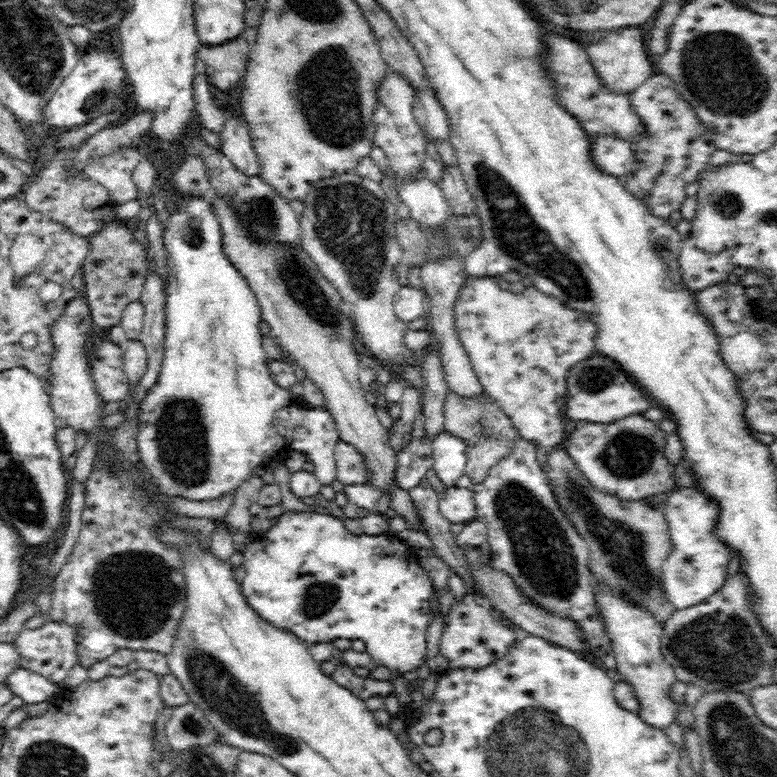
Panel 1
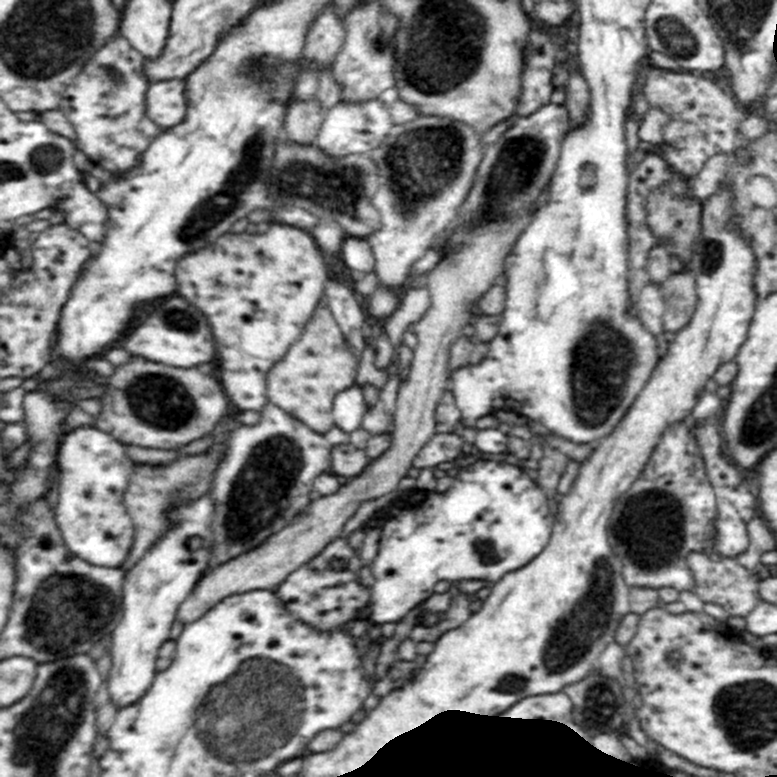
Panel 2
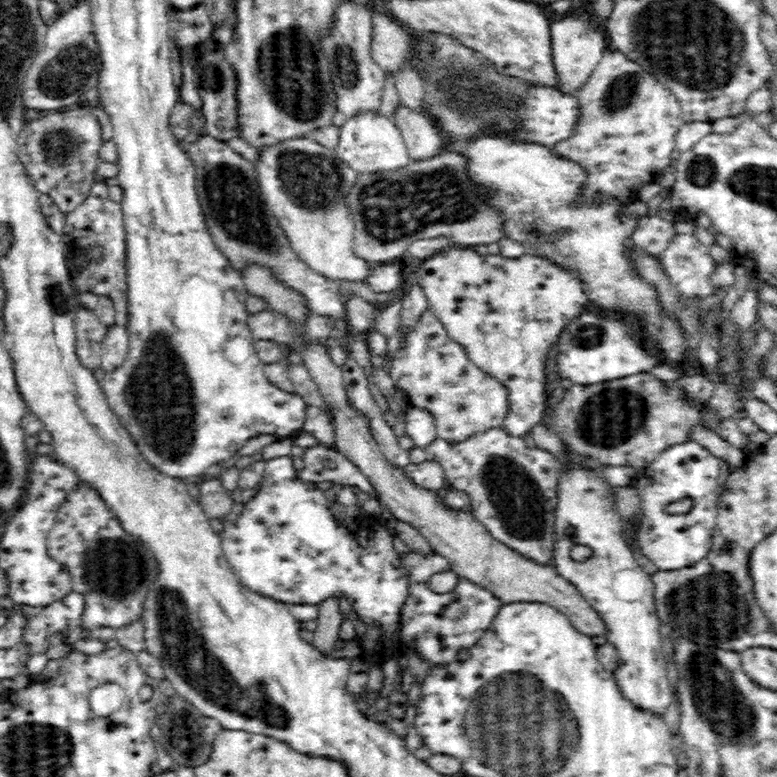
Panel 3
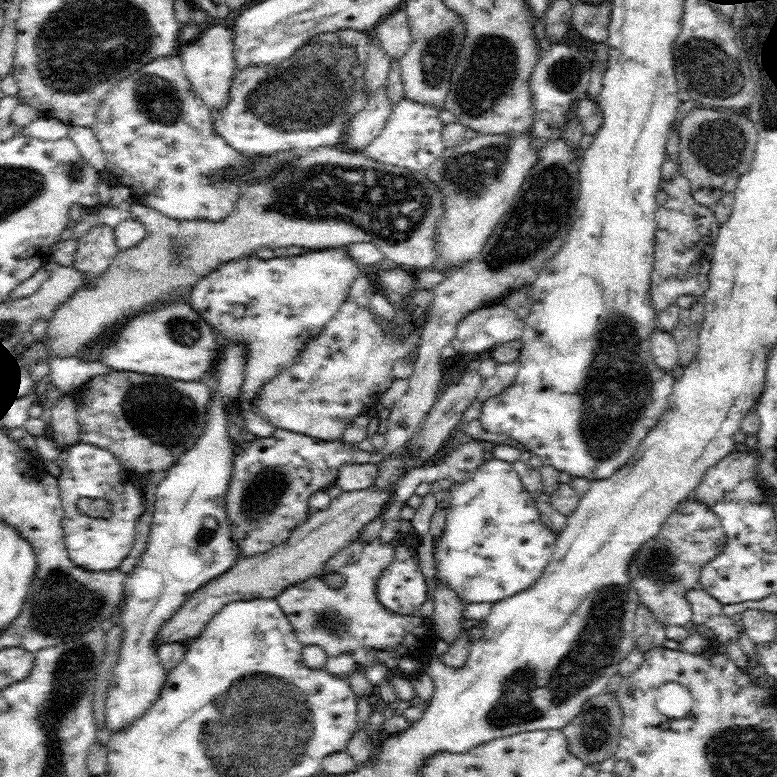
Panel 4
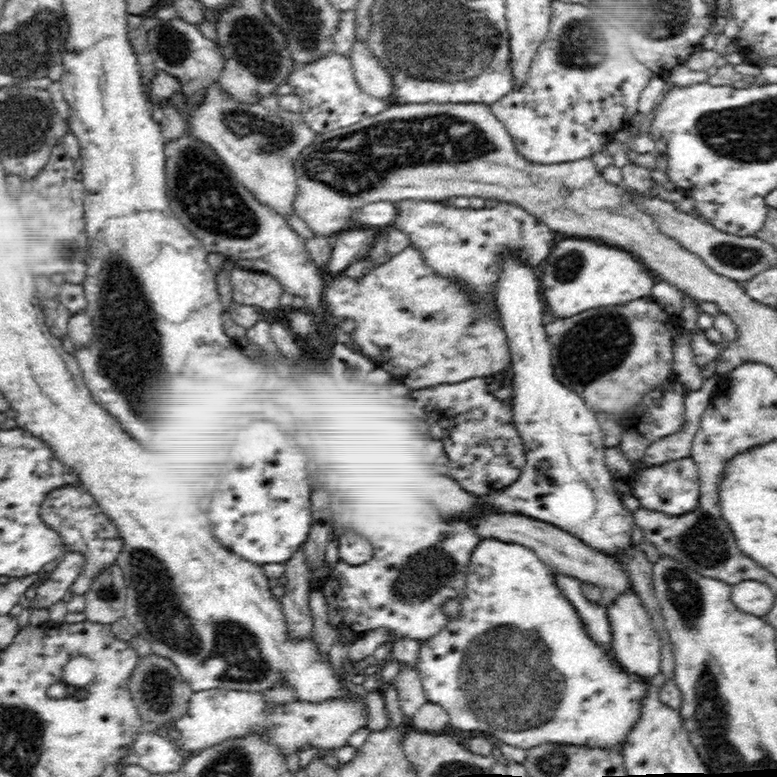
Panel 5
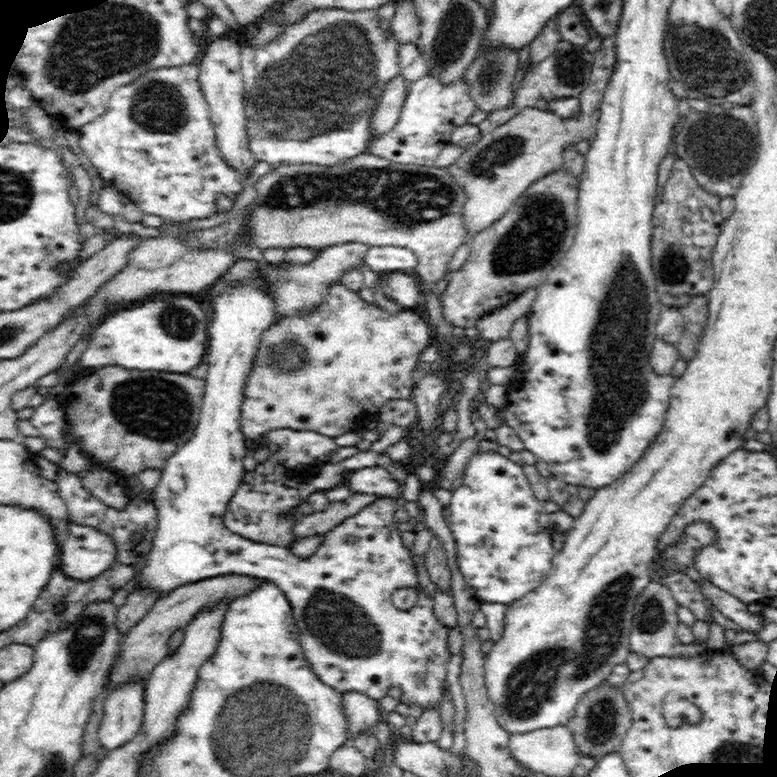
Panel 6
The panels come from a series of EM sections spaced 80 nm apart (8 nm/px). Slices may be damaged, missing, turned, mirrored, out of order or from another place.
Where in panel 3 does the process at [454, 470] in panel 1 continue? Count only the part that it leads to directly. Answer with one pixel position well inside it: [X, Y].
[420, 428]

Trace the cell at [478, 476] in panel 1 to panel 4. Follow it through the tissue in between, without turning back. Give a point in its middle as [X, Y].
[340, 373]

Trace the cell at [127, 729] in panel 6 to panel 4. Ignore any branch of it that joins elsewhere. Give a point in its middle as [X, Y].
[190, 543]

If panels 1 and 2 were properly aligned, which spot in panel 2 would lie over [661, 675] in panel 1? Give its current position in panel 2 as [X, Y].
[127, 639]

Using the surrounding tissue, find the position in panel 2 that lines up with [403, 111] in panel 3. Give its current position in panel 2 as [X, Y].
[320, 87]

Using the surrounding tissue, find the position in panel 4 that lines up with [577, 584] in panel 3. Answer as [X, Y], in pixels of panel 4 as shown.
[199, 584]

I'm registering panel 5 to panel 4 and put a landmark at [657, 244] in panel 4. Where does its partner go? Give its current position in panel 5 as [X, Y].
[82, 219]

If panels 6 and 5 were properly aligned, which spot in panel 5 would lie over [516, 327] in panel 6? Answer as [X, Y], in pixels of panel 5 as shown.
[229, 291]

